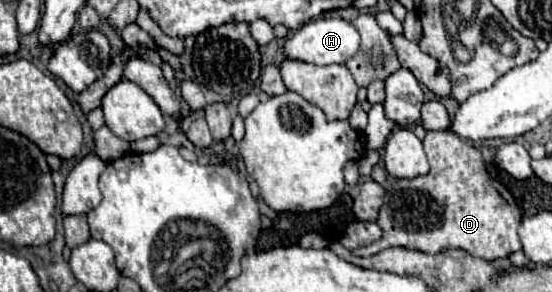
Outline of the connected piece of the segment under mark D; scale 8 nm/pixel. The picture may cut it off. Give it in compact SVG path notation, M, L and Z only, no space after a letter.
M428 131L424 151L430 161L428 175L400 179L388 191L378 215L384 235L380 241L358 249L356 255L370 257L388 247L406 247L436 255L446 249L462 249L474 257L494 261L520 251L518 223L522 211L512 193L492 179L484 167L482 153L448 131Z

